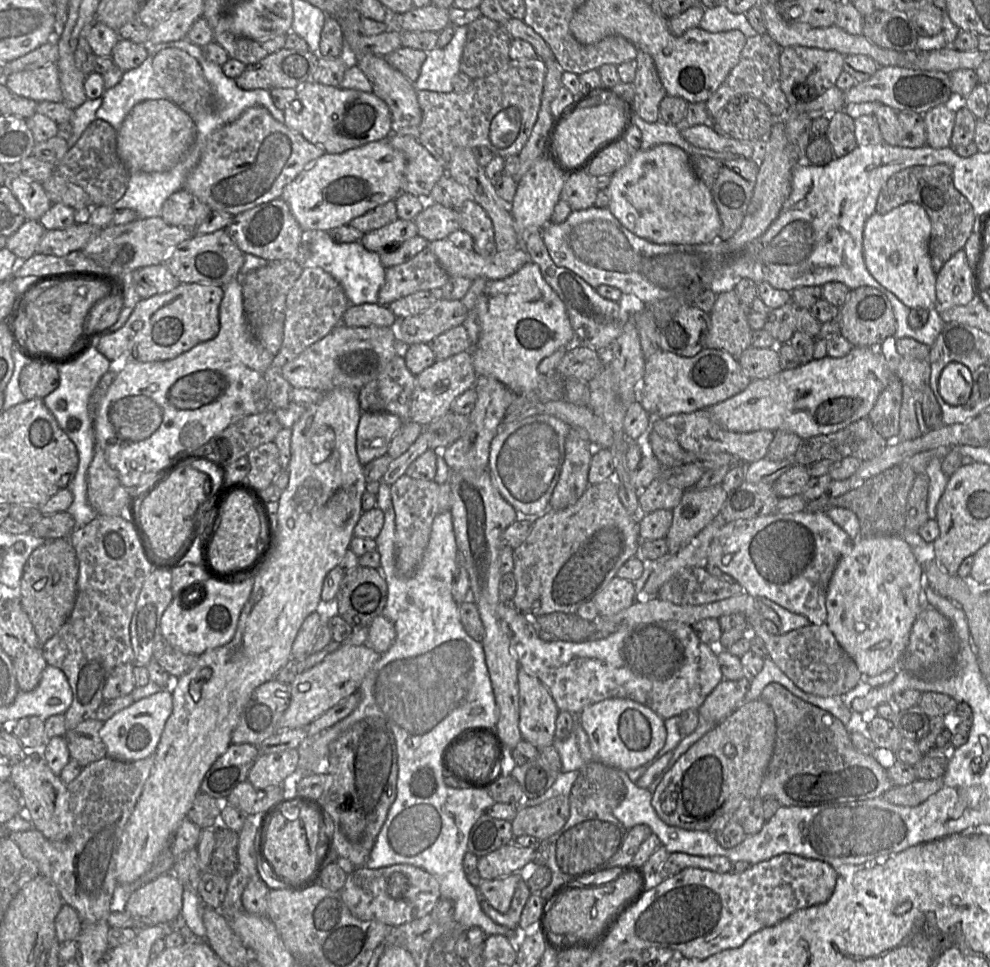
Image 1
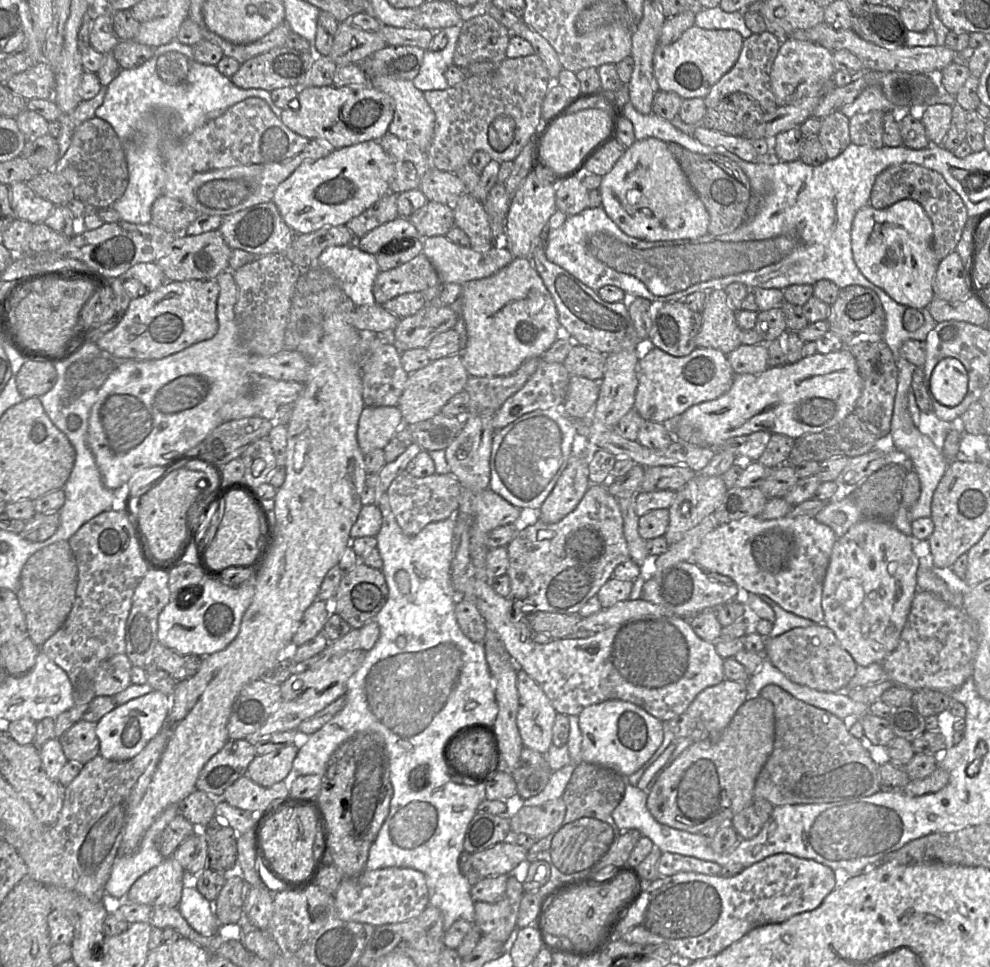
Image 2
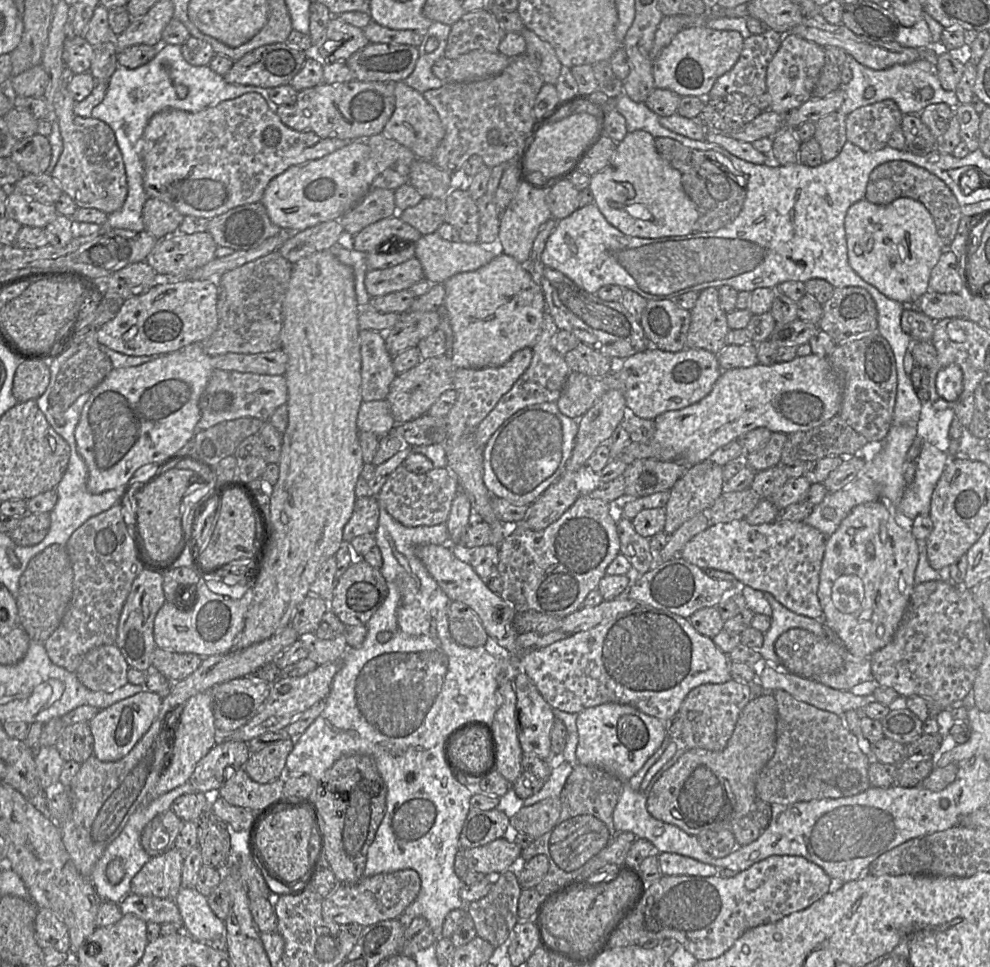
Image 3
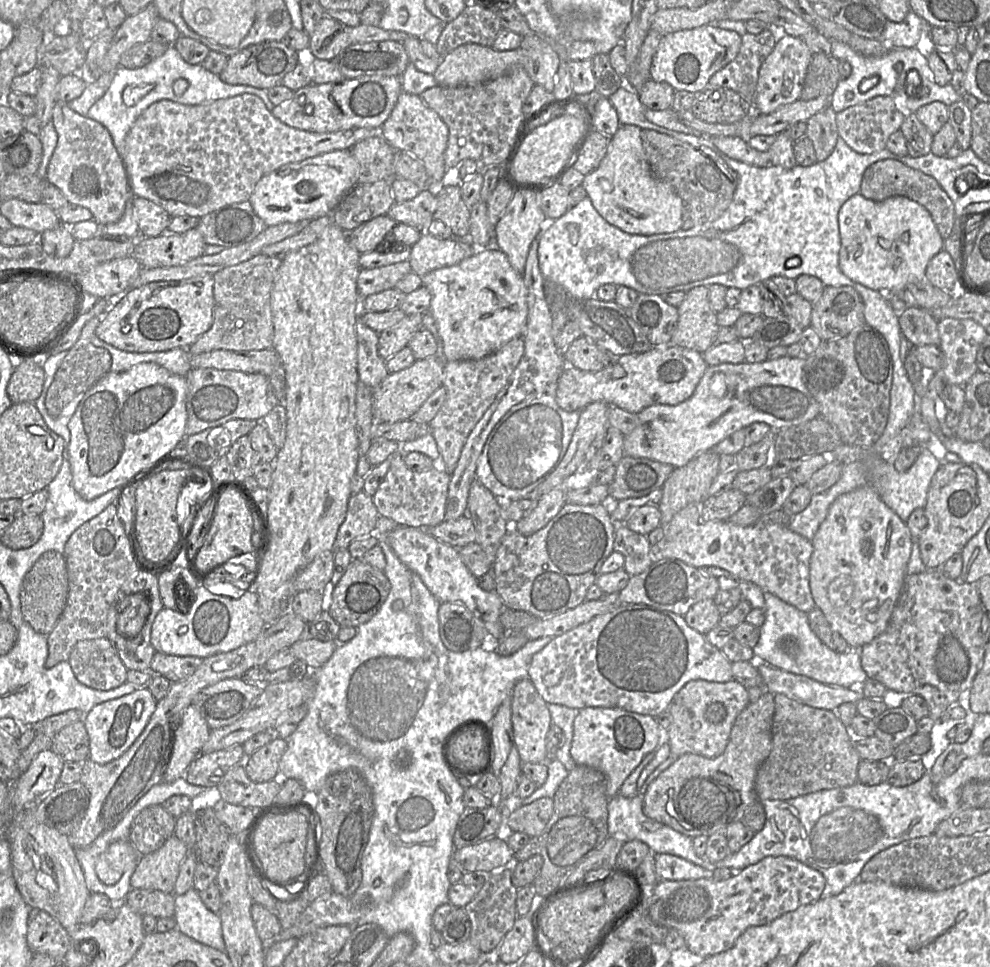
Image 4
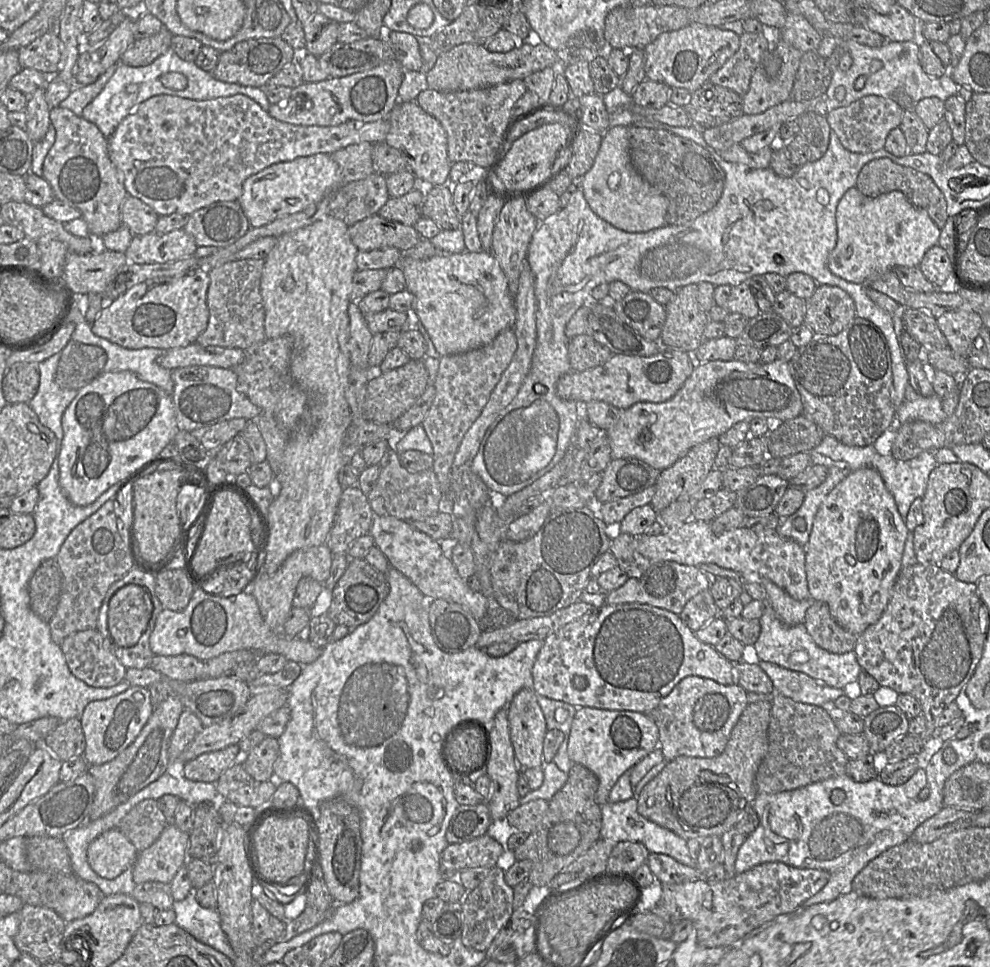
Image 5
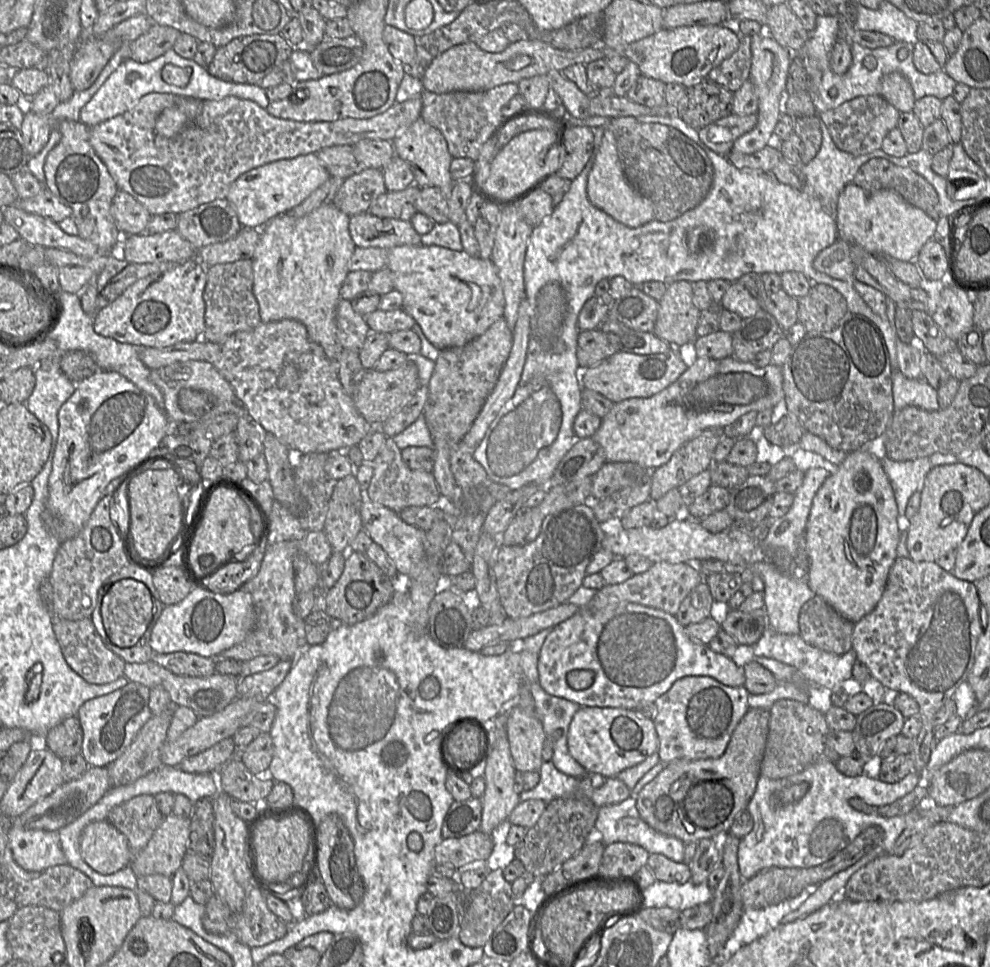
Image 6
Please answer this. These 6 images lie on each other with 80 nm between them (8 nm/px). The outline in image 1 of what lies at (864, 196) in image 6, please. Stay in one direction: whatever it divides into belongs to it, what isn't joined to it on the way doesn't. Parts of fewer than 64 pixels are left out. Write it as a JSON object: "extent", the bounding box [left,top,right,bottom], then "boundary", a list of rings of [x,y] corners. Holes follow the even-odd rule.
{"extent":[863,202,937,310],"boundary":[[[914,202],[901,204],[885,214],[873,213],[866,221],[863,232],[863,255],[870,274],[910,309],[930,310],[937,305],[936,275],[929,255],[931,222],[926,211]]]}

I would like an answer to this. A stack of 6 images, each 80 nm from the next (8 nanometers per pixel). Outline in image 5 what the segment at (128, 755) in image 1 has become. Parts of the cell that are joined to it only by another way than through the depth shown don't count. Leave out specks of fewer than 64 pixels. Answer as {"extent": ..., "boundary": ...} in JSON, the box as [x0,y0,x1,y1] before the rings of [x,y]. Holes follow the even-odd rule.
{"extent":[80,686,154,765],"boundary":[[[130,686],[118,695],[87,704],[80,716],[86,741],[83,754],[86,762],[102,765],[114,759],[134,741],[154,708],[148,687],[141,686]]]}

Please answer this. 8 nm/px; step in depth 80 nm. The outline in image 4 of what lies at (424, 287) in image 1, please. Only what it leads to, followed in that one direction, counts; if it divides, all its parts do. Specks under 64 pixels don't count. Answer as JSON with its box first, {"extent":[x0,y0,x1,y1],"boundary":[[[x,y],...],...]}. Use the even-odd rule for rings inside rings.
{"extent":[357,260,412,299],"boundary":[[[408,260],[373,269],[360,269],[357,291],[361,299],[395,288],[396,284],[412,272]]]}

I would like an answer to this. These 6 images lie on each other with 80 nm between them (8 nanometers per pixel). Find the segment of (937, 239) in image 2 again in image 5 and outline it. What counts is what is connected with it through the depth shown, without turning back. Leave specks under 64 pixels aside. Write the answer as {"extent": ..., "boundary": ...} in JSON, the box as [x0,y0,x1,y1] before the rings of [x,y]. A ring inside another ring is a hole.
{"extent":[856,158,949,229],"boundary":[[[876,158],[865,164],[858,174],[856,187],[868,197],[877,197],[894,190],[901,191],[913,205],[925,209],[939,229],[945,226],[949,217],[945,196],[929,175],[896,164],[888,158]]]}

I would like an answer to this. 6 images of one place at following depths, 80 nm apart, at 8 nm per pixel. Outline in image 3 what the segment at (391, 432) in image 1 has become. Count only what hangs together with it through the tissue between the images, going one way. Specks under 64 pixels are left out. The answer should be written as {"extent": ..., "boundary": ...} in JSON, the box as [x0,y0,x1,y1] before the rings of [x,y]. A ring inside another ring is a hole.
{"extent":[357,400,396,437],"boundary":[[[387,400],[363,401],[357,417],[359,432],[371,432],[377,437],[389,434],[396,422]]]}

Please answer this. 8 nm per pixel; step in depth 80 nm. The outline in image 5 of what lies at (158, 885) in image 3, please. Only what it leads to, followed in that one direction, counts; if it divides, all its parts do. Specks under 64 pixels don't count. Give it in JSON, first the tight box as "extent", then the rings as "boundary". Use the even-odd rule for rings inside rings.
{"extent":[132,822,189,884],"boundary":[[[169,822],[157,840],[139,852],[132,866],[134,883],[170,884],[188,860],[189,835]]]}

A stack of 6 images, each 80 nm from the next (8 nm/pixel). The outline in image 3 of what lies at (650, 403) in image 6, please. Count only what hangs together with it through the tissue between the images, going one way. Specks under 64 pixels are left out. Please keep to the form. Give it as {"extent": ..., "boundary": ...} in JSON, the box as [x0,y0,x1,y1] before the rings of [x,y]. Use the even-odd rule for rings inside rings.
{"extent":[643,354,842,466],"boundary":[[[810,354],[772,365],[757,364],[747,368],[722,370],[712,390],[703,399],[683,409],[658,415],[654,419],[655,433],[652,441],[643,444],[655,444],[664,449],[673,449],[677,459],[672,462],[694,466],[709,459],[720,447],[759,427],[765,427],[772,433],[784,434],[816,428],[839,414],[841,399],[842,387],[827,356]]]}

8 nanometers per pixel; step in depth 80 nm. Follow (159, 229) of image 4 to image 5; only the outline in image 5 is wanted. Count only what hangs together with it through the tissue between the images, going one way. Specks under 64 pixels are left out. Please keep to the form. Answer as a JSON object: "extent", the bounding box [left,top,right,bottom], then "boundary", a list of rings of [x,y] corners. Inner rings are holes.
{"extent":[121,195,159,235],"boundary":[[[128,195],[121,207],[122,225],[129,228],[133,235],[155,232],[159,215],[139,198]]]}

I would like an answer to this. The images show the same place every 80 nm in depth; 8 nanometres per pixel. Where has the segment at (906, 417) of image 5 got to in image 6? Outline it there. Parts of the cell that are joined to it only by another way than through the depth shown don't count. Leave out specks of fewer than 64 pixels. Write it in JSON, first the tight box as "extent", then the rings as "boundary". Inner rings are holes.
{"extent":[892,369,940,412],"boundary":[[[898,369],[892,370],[892,391],[894,412],[908,406],[915,406],[926,411],[940,409],[937,390],[926,380],[909,379]]]}

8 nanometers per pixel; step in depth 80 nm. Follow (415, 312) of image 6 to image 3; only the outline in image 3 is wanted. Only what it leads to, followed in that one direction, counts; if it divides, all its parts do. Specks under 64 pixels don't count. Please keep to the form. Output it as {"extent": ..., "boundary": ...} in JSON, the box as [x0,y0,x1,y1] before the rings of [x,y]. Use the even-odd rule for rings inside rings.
{"extent":[443,253,546,369],"boundary":[[[501,253],[488,264],[475,271],[458,273],[444,283],[445,299],[443,315],[449,320],[453,331],[453,343],[449,355],[456,368],[480,369],[499,367],[505,364],[512,355],[525,347],[532,347],[537,341],[546,310],[546,302],[541,289],[526,270],[513,257]]]}

